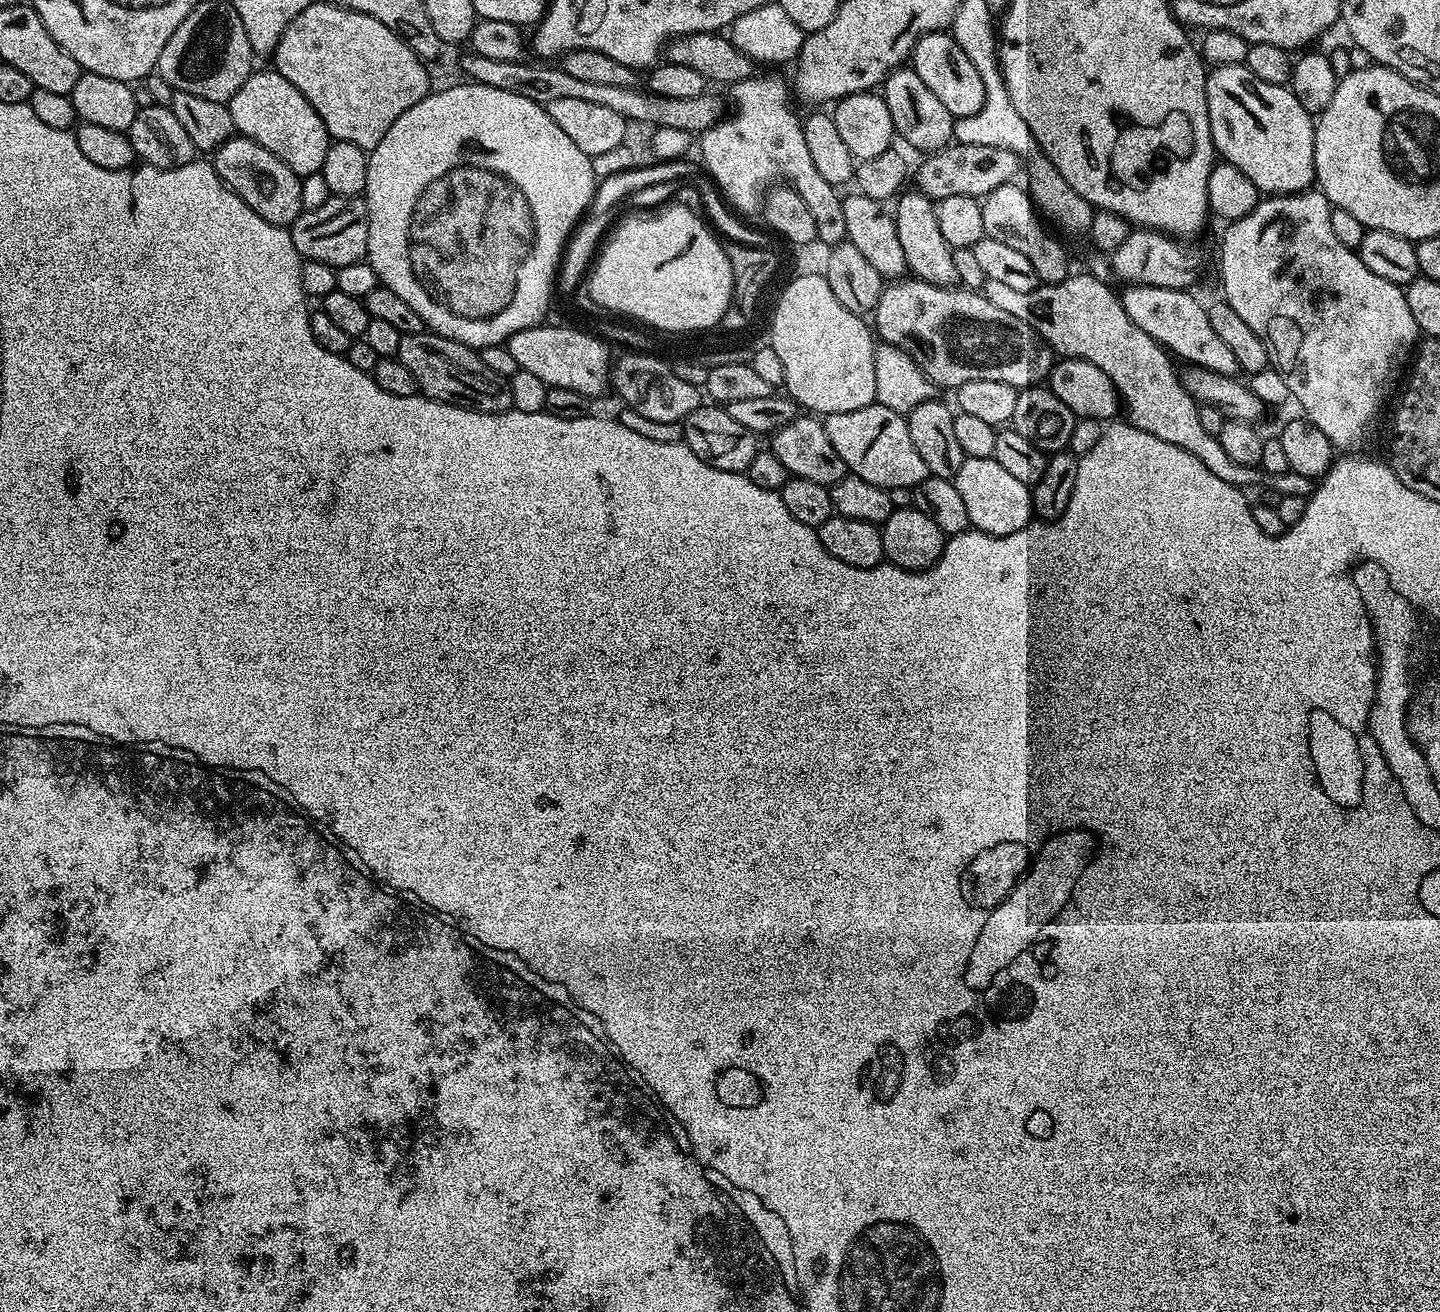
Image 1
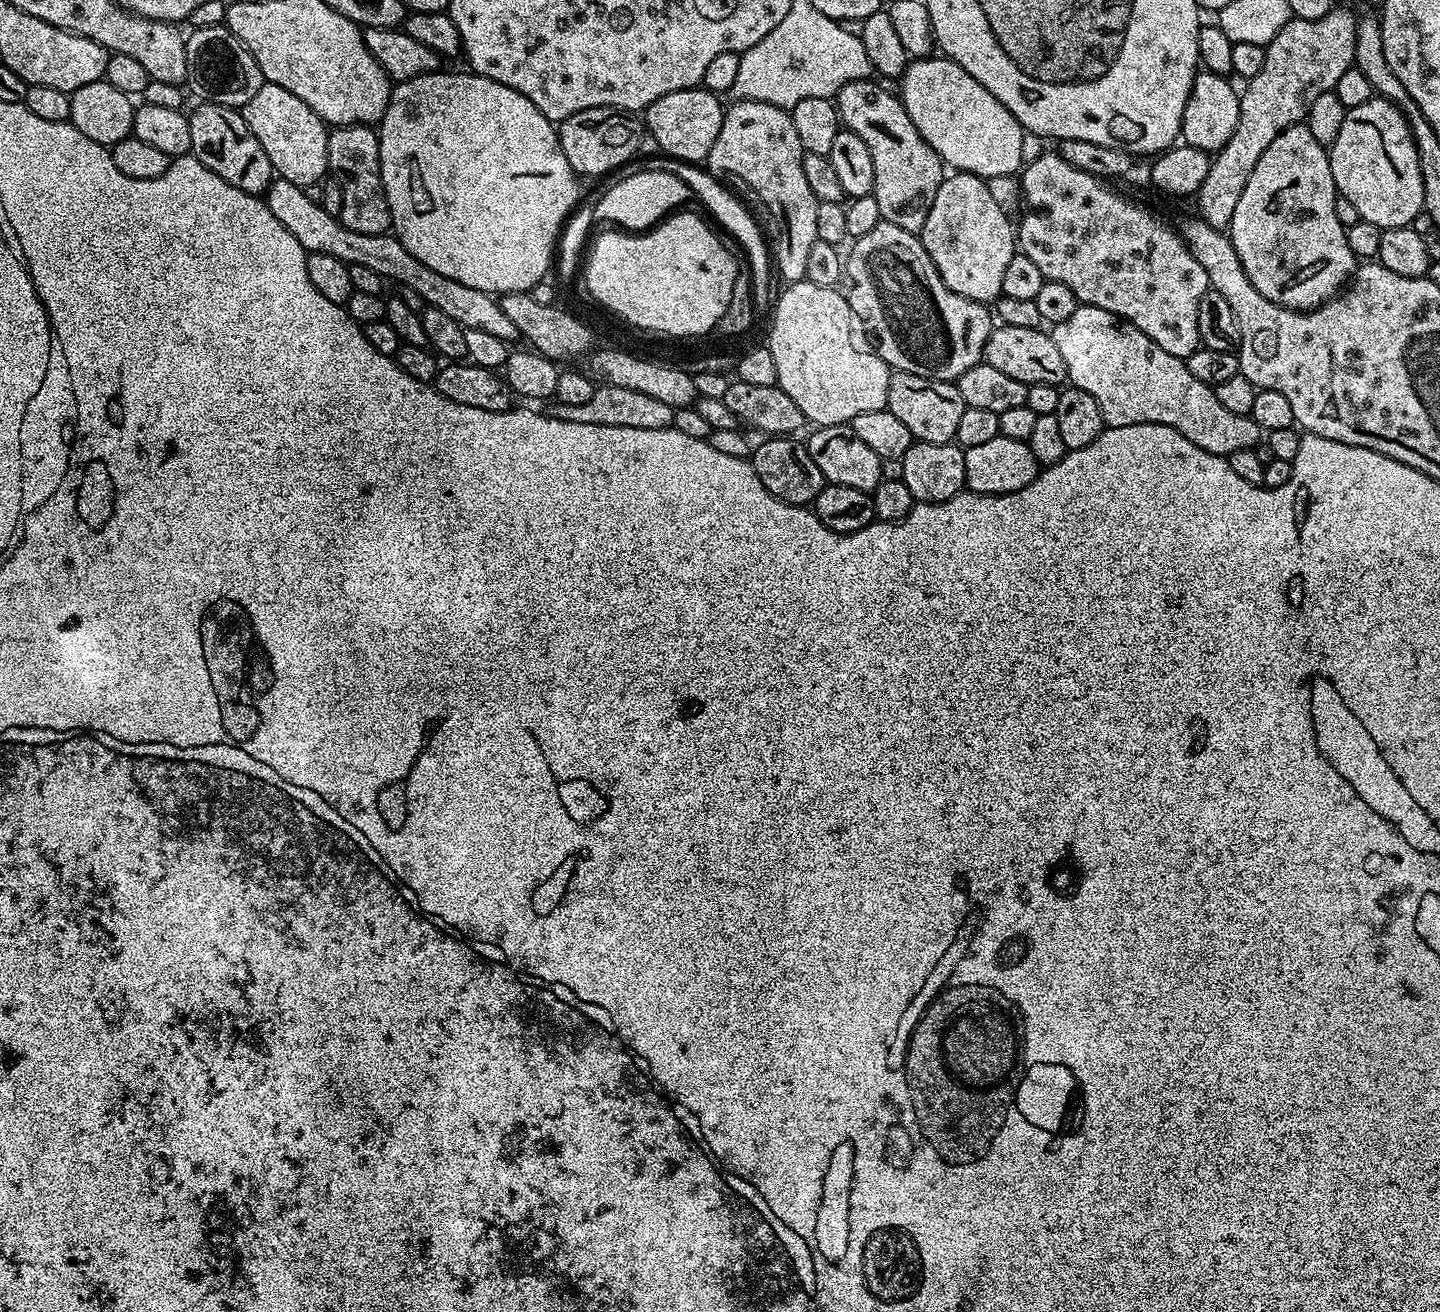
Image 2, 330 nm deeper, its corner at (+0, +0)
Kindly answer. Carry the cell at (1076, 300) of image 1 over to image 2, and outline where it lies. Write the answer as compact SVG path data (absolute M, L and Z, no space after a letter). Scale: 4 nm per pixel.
M1080 304L1066 322L1051 325L1050 335L1054 346L1058 346L1062 354L1062 362L1066 362L1067 383L1078 390L1086 390L1086 394L1098 402L1098 410L1102 410L1102 418L1107 427L1121 428L1135 424L1170 426L1178 430L1178 434L1190 438L1194 446L1225 458L1243 448L1255 449L1261 443L1262 430L1258 422L1254 422L1251 416L1230 414L1230 410L1218 402L1216 389L1206 382L1198 382L1198 378L1190 374L1185 361L1179 360L1174 354L1166 354L1158 342L1146 338L1146 334L1142 334L1142 330L1133 324L1127 324L1119 316L1110 314L1110 310Z

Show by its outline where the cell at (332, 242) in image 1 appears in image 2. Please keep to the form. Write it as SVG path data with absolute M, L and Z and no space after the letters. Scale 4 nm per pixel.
M342 124L333 127L328 133L328 170L342 190L342 210L339 214L341 222L350 230L358 230L358 234L385 235L392 227L392 211L386 202L382 186L380 137L377 129L367 124Z

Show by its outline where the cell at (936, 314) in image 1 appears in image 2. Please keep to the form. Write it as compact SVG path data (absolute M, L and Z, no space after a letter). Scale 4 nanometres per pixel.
M880 223L874 226L874 230L870 230L870 234L862 234L855 237L852 253L846 256L846 284L848 280L848 288L846 287L846 295L848 297L848 305L852 308L853 317L864 327L864 332L868 335L871 351L881 356L888 364L889 369L897 372L909 372L910 374L922 374L922 378L934 378L935 380L951 380L955 382L959 376L966 374L966 370L970 370L970 366L981 363L984 358L984 347L990 338L994 327L992 316L987 311L985 305L978 303L970 298L962 298L962 294L954 294L954 290L950 290L942 282L942 278L938 274L938 270L934 266L934 262L930 258L930 254L926 254L926 250L922 246L919 235L915 232L907 232L902 230L902 226L894 226L893 224Z

